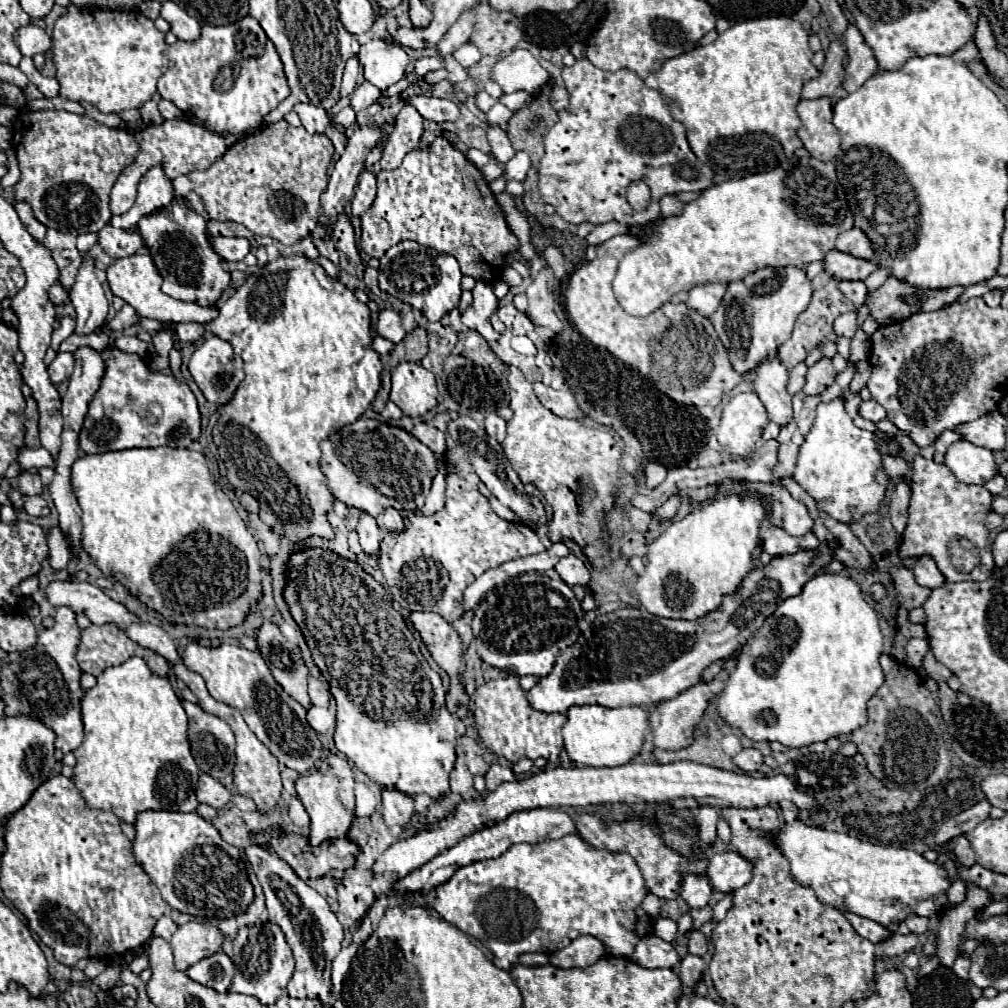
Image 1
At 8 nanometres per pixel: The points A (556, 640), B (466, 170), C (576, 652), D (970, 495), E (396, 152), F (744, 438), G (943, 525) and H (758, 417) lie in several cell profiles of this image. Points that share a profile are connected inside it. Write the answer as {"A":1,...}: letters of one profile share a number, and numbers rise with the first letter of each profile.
{"A":1,"B":2,"C":3,"D":4,"E":5,"F":6,"G":4,"H":6}

